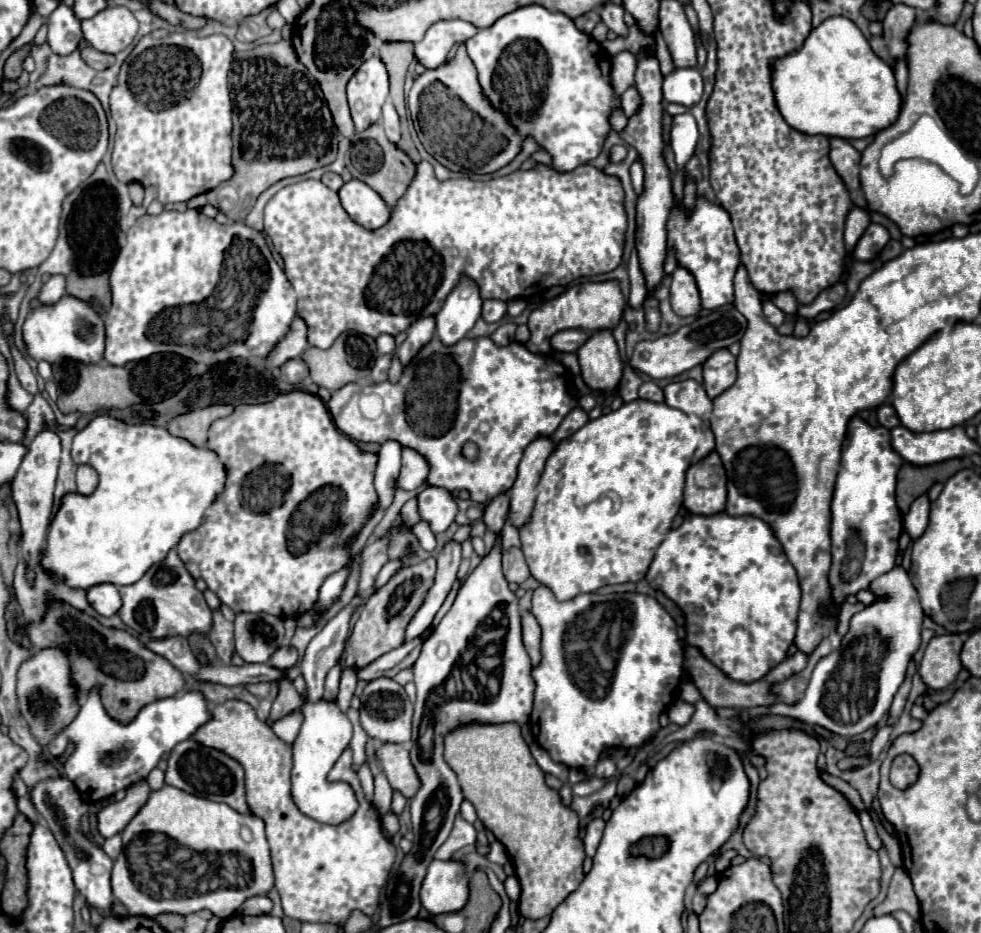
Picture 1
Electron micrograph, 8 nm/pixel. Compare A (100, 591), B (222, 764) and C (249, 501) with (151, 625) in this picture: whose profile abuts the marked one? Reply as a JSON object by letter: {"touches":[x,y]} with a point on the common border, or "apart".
{"A":{"touches":[121,599]},"B":"apart","C":{"touches":[183,564]}}

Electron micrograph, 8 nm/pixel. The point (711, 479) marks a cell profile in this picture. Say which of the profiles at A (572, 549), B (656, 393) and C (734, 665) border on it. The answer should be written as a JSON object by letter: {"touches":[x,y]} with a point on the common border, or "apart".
{"A":{"touches":[684,483]},"B":"apart","C":{"touches":[706,515]}}

